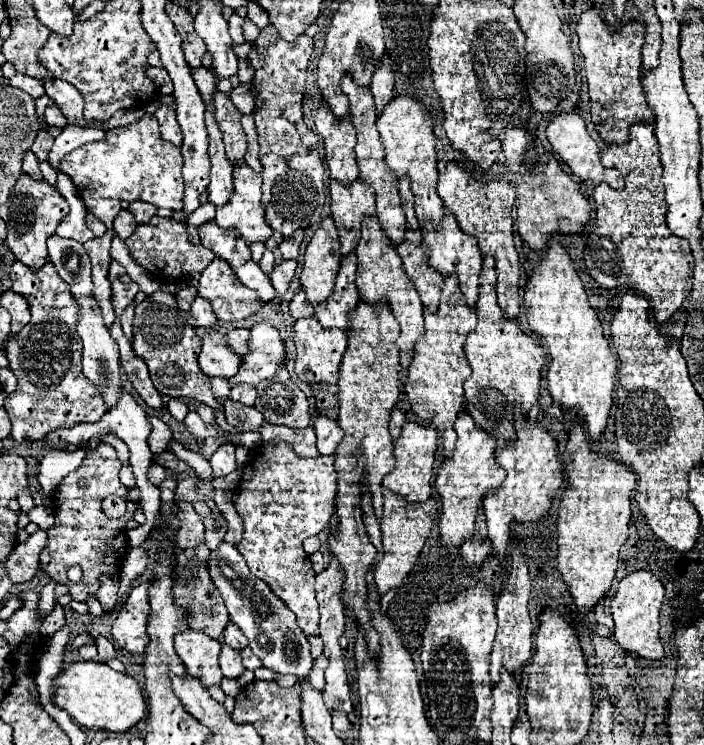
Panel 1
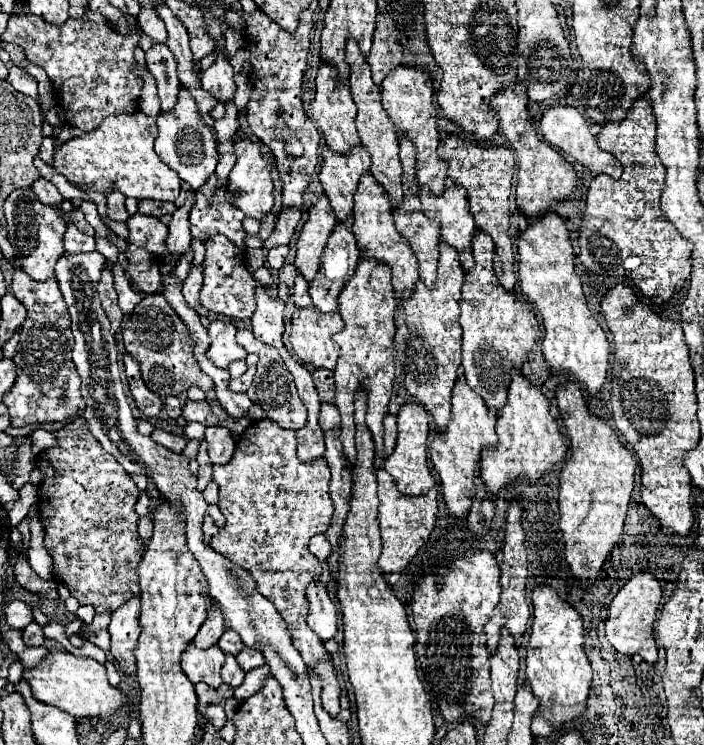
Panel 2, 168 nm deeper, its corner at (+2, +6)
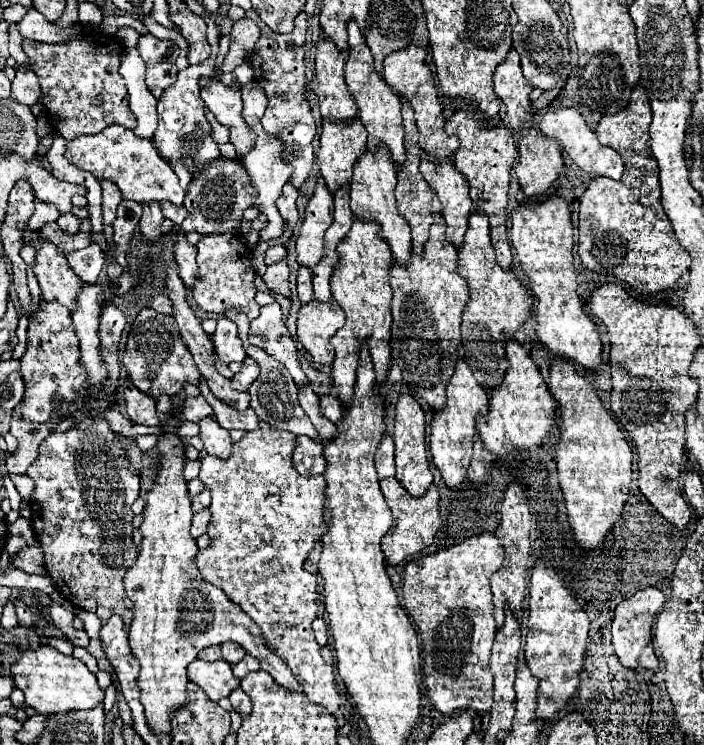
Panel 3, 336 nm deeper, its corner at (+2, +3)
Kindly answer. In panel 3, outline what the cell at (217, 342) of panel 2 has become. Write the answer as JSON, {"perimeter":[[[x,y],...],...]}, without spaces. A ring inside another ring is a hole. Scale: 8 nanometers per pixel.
{"perimeter":[[[221,317],[217,321],[217,329],[215,333],[211,335],[213,339],[213,345],[215,345],[215,351],[217,351],[217,359],[225,365],[233,363],[233,361],[243,361],[247,355],[245,355],[245,349],[241,345],[241,339],[237,335],[237,325],[227,319],[227,317]]]}

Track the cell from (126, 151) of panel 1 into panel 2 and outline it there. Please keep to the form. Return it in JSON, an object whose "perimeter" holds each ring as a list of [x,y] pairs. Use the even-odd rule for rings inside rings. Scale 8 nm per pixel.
{"perimeter":[[[143,112],[109,116],[101,126],[93,132],[83,134],[81,138],[71,138],[55,152],[53,168],[63,174],[67,180],[85,184],[93,192],[109,194],[119,190],[125,196],[133,196],[137,200],[153,198],[153,200],[177,200],[181,190],[181,180],[177,172],[173,172],[153,150],[153,142],[157,138],[155,118],[147,118]]]}

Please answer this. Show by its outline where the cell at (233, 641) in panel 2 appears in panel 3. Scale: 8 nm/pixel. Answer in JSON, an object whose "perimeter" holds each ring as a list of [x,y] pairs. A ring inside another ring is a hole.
{"perimeter":[[[223,643],[223,645],[221,645],[221,653],[223,653],[223,659],[225,659],[227,663],[235,665],[235,663],[239,663],[239,661],[243,659],[245,649],[243,649],[239,643]]]}

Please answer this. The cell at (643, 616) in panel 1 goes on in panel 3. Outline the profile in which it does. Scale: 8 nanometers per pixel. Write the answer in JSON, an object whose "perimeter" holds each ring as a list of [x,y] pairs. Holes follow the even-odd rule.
{"perimeter":[[[647,587],[643,591],[637,591],[631,599],[625,599],[617,605],[617,611],[611,623],[611,635],[613,635],[615,653],[625,667],[657,667],[659,661],[651,645],[651,625],[655,615],[661,611],[663,601],[665,601],[663,591],[655,587]]]}

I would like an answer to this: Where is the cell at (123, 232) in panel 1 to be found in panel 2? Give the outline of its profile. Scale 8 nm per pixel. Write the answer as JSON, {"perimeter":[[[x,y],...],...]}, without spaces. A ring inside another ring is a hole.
{"perimeter":[[[113,192],[107,196],[107,216],[117,222],[127,222],[129,214],[125,210],[125,196],[121,192]]]}

